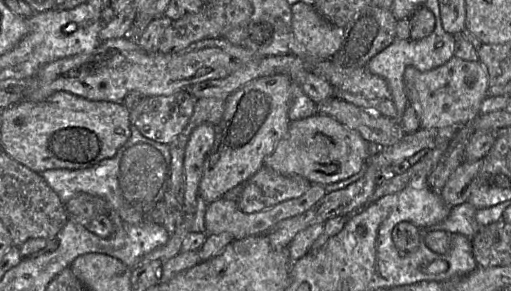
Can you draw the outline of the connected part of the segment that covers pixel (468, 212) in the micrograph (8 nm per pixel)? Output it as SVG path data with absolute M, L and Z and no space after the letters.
M468 201L451 208L449 216L442 222L422 229L422 234L426 232L443 230L447 233L460 233L472 239L479 231L481 226L477 223L475 215L477 209Z

